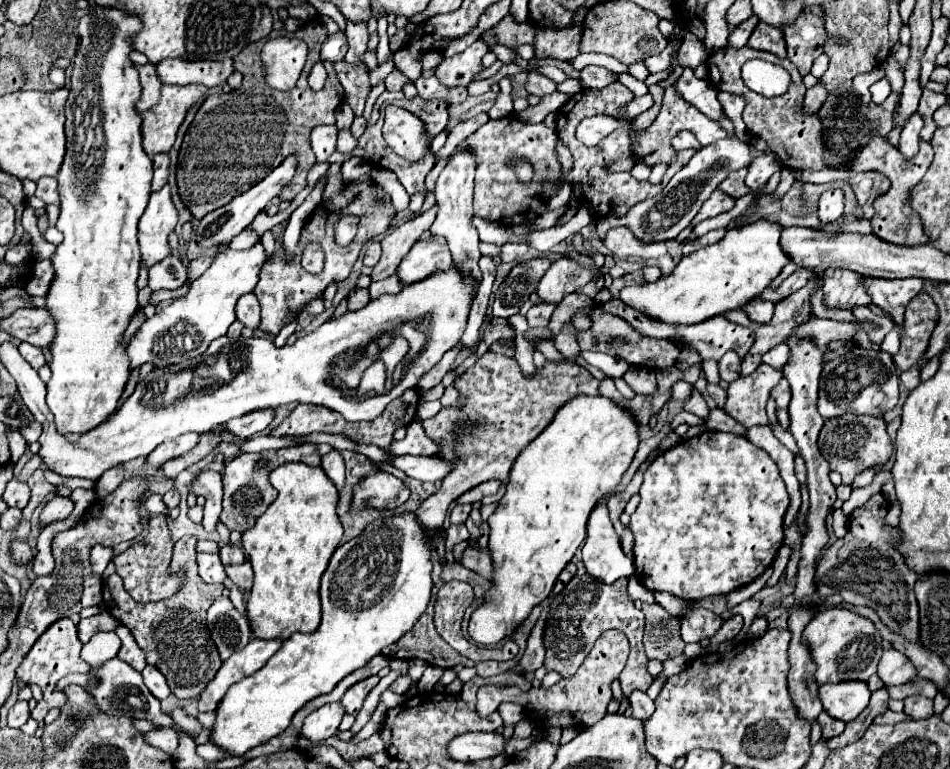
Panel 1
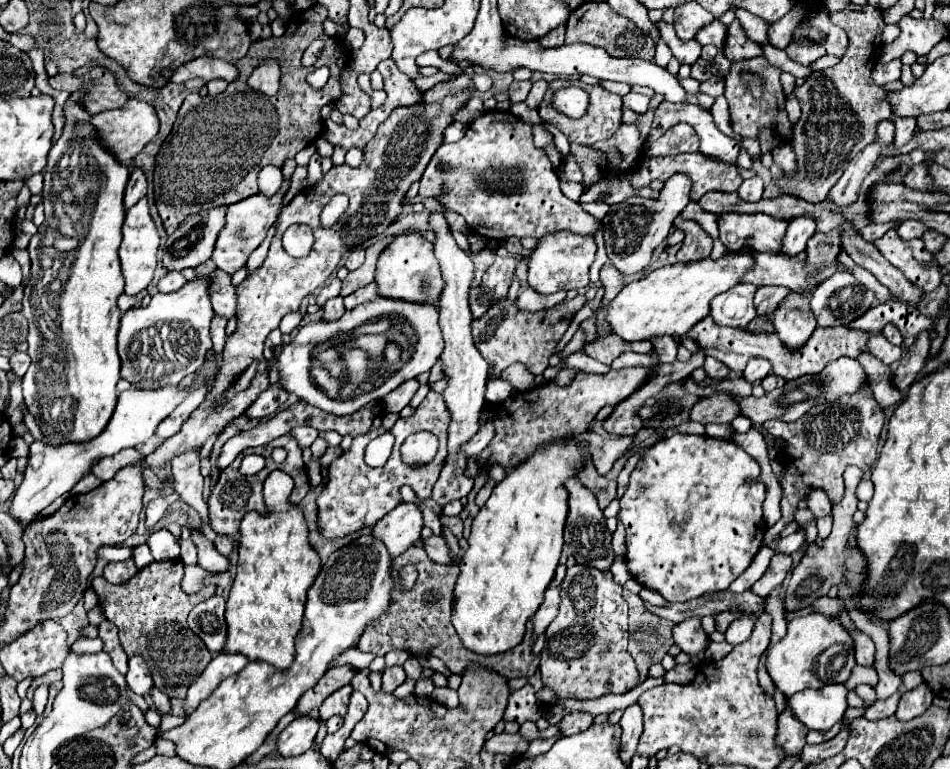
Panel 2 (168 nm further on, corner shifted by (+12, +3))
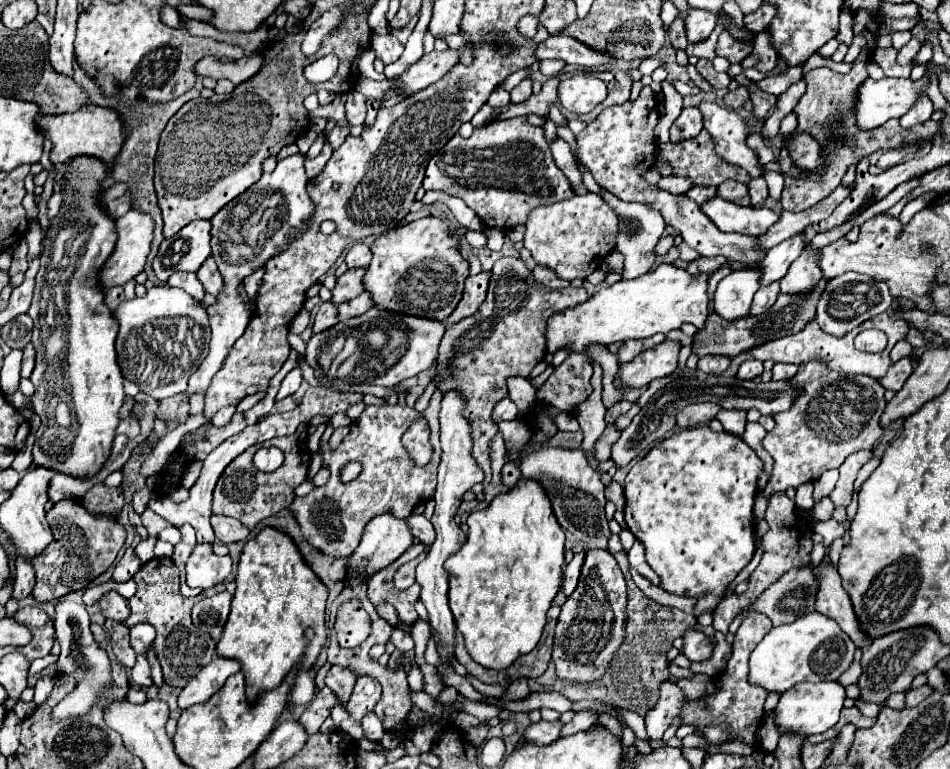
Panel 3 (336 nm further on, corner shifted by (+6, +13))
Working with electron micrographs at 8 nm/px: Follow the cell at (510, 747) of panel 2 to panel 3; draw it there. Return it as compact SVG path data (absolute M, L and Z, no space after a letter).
M538 721L538 723L532 723L526 731L524 731L524 739L530 741L530 743L536 743L536 745L550 745L554 741L558 741L562 737L562 721Z

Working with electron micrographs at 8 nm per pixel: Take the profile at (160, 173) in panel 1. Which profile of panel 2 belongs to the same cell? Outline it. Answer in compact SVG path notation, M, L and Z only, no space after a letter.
M132 169L130 181L128 181L128 185L126 185L126 193L124 193L124 207L130 209L138 199L142 199L142 197L146 195L146 187L148 187L148 181L146 181L144 171L140 171L140 169Z

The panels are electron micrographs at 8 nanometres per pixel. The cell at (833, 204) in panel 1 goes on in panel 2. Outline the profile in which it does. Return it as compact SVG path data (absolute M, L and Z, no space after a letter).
M796 217L790 221L790 227L786 231L784 243L782 243L782 253L786 255L796 255L806 249L806 241L814 235L816 231L816 221L812 217Z

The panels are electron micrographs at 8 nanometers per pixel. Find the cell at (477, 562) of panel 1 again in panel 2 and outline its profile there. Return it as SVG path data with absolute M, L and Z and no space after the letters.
M432 535L430 539L424 539L424 549L428 553L428 557L436 563L446 563L446 565L458 565L460 563L460 555L458 557L452 557L450 555L450 547L446 545L446 539L444 537L436 537Z

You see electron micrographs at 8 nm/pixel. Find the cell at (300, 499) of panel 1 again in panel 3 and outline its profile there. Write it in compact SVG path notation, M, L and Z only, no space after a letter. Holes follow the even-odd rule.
M264 527L254 539L246 541L238 561L234 583L236 591L232 597L232 611L224 625L222 637L216 643L216 653L218 657L240 661L240 671L246 677L246 697L252 703L264 691L276 689L290 675L290 671L308 671L314 667L322 647L326 645L324 609L328 591L314 575L314 571L302 561L294 541L272 527ZM310 627L314 629L314 637L306 639L304 631Z

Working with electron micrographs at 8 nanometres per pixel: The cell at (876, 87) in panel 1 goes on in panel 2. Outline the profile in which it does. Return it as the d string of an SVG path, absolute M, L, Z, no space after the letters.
M894 59L892 63L886 63L886 65L878 63L878 65L872 69L872 81L874 81L876 85L892 83L892 81L900 79L900 67L902 67L900 59Z

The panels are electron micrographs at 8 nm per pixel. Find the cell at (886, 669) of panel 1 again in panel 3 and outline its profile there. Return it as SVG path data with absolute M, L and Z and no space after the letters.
M832 563L814 565L814 575L818 577L818 593L814 609L830 619L834 619L842 631L854 641L856 647L868 645L868 637L860 631L858 619L852 611L852 601L842 587L842 577Z

